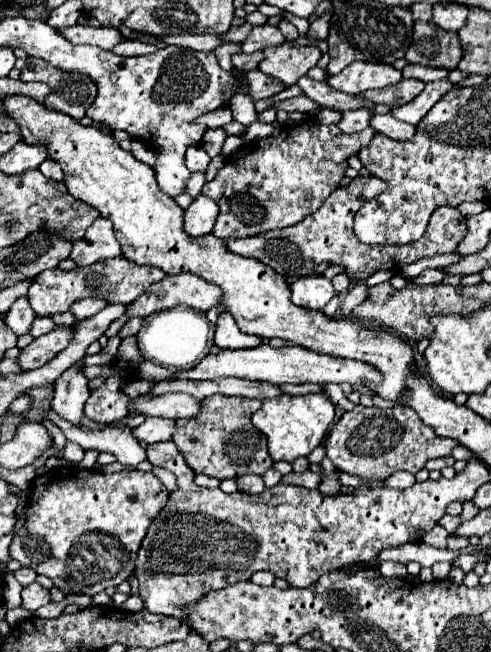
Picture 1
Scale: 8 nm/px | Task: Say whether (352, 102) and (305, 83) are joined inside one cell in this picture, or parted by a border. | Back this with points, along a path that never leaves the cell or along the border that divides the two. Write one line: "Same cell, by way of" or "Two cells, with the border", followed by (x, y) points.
Same cell, by way of (324, 100)

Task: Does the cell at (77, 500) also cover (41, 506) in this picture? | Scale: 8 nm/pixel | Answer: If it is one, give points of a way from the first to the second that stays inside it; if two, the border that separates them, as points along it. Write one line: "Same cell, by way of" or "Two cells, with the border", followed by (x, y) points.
Same cell, by way of (59, 501)

